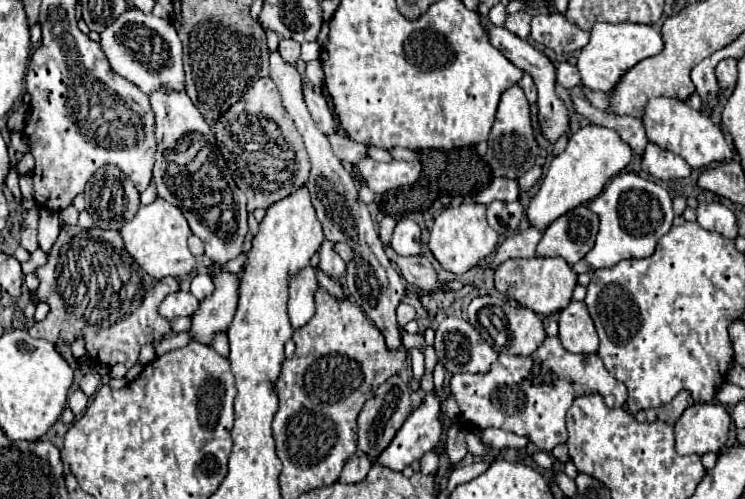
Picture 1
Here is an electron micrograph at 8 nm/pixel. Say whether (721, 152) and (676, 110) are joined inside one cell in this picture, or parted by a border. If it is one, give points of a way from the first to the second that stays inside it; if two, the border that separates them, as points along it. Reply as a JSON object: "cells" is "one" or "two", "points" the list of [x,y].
{"cells":"one","points":[[717,152]]}

